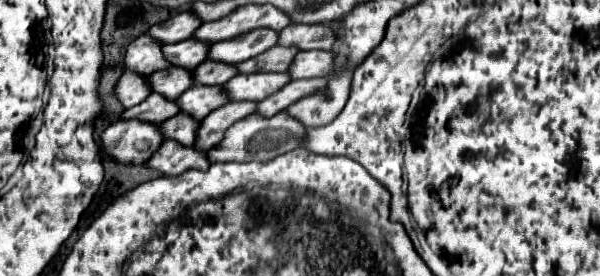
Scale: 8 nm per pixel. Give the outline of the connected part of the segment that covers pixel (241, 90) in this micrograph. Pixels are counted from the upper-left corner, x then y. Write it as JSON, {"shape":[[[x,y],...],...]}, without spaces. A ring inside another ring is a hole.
{"shape":[[[279,72],[279,74],[237,74],[225,84],[227,94],[231,100],[265,100],[267,96],[279,92],[283,84],[289,84],[291,76],[289,72]]]}

